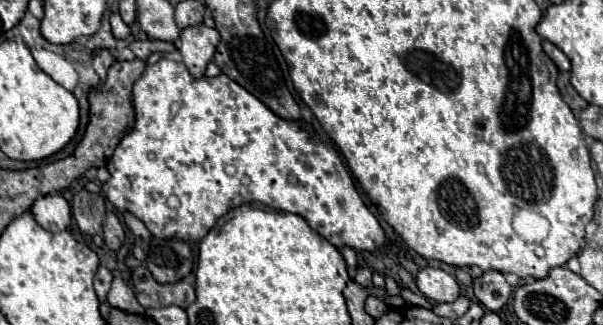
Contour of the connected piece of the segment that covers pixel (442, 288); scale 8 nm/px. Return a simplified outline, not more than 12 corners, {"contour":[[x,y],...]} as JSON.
{"contour":[[425,267],[415,279],[431,303],[453,303],[459,283],[443,269]]}

